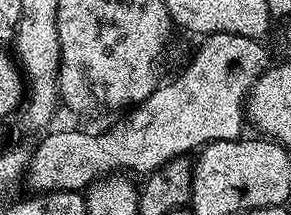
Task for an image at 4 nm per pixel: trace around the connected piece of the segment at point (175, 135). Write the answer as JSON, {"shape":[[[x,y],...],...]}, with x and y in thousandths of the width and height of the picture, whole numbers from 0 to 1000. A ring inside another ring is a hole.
{"shape":[[[735,149],[735,153],[704,163],[698,172],[698,181],[691,181],[691,186],[701,186],[701,191],[691,195],[687,228],[680,228],[677,242],[663,251],[660,284],[653,284],[649,298],[639,302],[636,316],[625,321],[622,335],[612,340],[608,353],[598,358],[595,372],[581,381],[581,391],[577,391],[577,377],[553,386],[550,405],[543,405],[529,419],[529,437],[515,437],[515,456],[502,456],[498,465],[491,465],[491,474],[485,484],[464,488],[464,498],[457,498],[450,512],[430,516],[423,526],[423,535],[416,535],[416,540],[426,540],[426,535],[430,540],[419,544],[416,558],[402,567],[402,577],[378,581],[375,595],[364,600],[361,614],[347,623],[347,633],[326,633],[326,623],[316,614],[258,614],[258,605],[247,595],[227,600],[223,614],[168,609],[162,623],[151,623],[151,628],[168,623],[168,633],[151,633],[141,642],[137,674],[127,679],[124,707],[120,707],[120,688],[117,688],[117,702],[107,712],[103,740],[96,753],[96,795],[89,805],[89,856],[100,856],[100,865],[110,870],[100,879],[107,879],[107,888],[124,902],[134,902],[144,893],[268,893],[268,898],[285,898],[292,884],[313,874],[316,860],[330,851],[330,842],[357,833],[357,823],[375,809],[426,809],[426,805],[457,809],[454,800],[485,800],[485,809],[505,809],[515,800],[536,800],[564,763],[581,763],[591,744],[605,740],[608,726],[646,726],[649,716],[670,712],[677,698],[698,688],[704,670],[732,670],[732,660],[739,651],[821,651],[821,647],[828,647],[835,614],[825,614],[825,609],[832,609],[835,595],[845,595],[845,470],[852,456],[852,428],[859,423],[859,414],[866,414],[869,381],[876,381],[880,367],[907,340],[907,326],[918,312],[924,312],[928,274],[921,279],[921,251],[918,251],[911,223],[893,205],[900,195],[883,172],[873,172],[873,167],[835,167],[832,158],[777,158],[773,149]]]}

